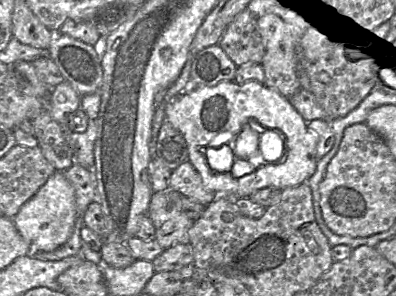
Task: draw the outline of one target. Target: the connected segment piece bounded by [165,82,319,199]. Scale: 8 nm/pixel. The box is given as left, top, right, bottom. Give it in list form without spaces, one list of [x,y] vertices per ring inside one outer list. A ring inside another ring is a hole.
[[[221,82],[213,87],[197,87],[194,88],[190,91],[186,91],[186,93],[183,93],[181,95],[178,95],[175,99],[170,101],[166,108],[165,108],[165,119],[181,134],[184,136],[187,147],[188,147],[188,155],[189,155],[189,162],[194,166],[194,168],[197,170],[197,172],[200,174],[203,184],[205,187],[213,192],[215,192],[218,197],[227,197],[227,198],[233,198],[233,199],[239,199],[239,198],[249,198],[252,194],[257,192],[258,190],[264,189],[264,188],[278,188],[278,189],[287,189],[287,188],[292,188],[295,186],[298,186],[302,183],[307,182],[307,180],[315,173],[316,167],[317,167],[317,145],[318,145],[318,136],[312,132],[309,127],[308,127],[308,122],[302,117],[302,115],[293,107],[291,104],[290,100],[283,95],[281,95],[278,91],[269,88],[265,86],[264,84],[258,83],[258,82],[247,82],[245,84],[237,84],[236,82]],[[254,121],[257,122],[261,127],[264,128],[264,131],[266,129],[272,130],[272,132],[276,132],[279,135],[281,135],[284,139],[285,142],[285,154],[283,159],[279,159],[278,161],[275,162],[270,162],[270,161],[263,161],[260,157],[259,162],[255,163],[256,171],[250,175],[243,176],[243,173],[240,171],[233,171],[233,174],[228,171],[223,171],[223,169],[218,168],[217,166],[214,165],[214,162],[212,161],[210,157],[210,149],[211,147],[214,147],[213,145],[215,144],[215,139],[218,137],[220,138],[216,146],[228,146],[232,147],[232,145],[235,142],[235,137],[238,135],[238,133],[248,125],[249,122]]]

